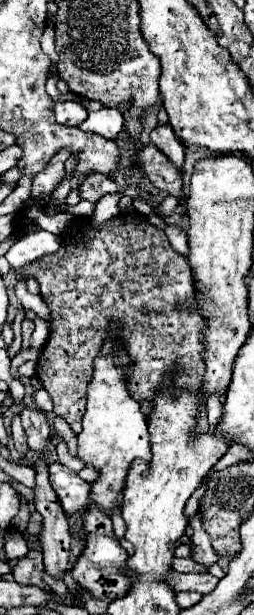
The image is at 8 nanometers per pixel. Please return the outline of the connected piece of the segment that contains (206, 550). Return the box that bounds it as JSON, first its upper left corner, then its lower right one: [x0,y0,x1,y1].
[189,514,219,568]

